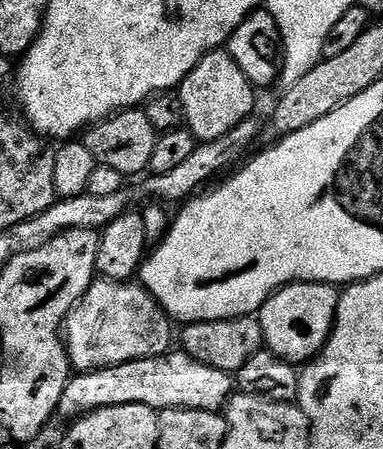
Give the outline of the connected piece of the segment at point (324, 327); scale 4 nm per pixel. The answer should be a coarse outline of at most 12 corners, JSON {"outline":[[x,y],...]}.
{"outline":[[290,283],[258,312],[264,347],[293,365],[332,336],[341,292]]}

